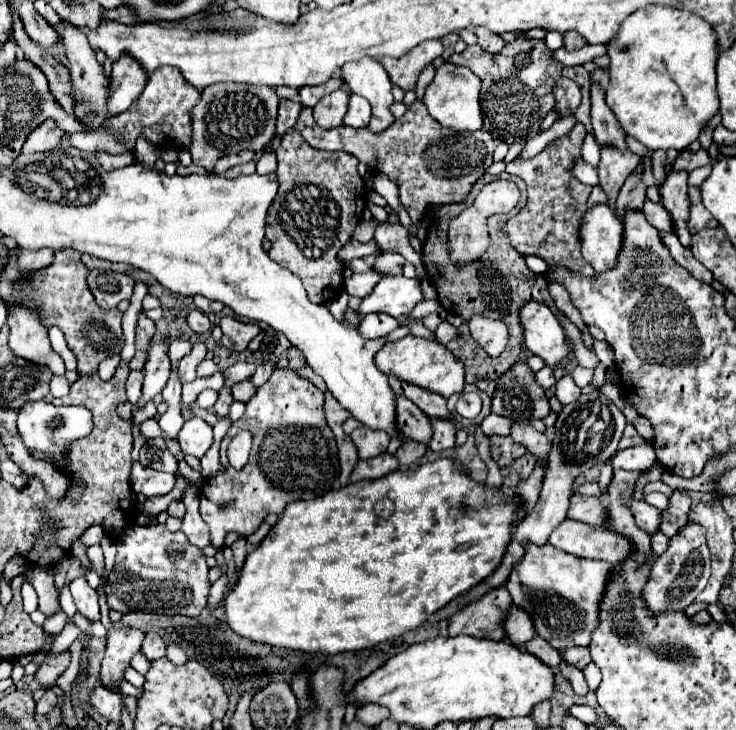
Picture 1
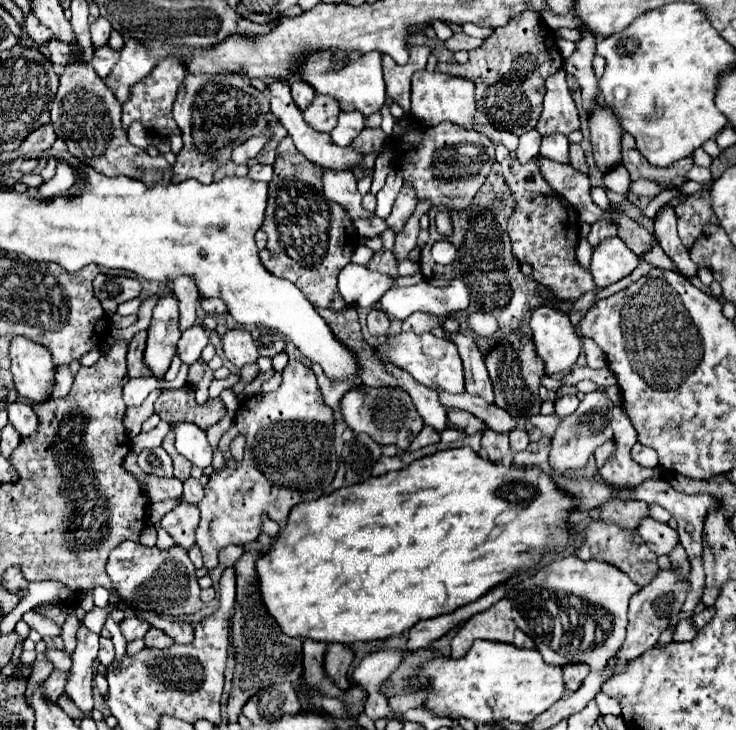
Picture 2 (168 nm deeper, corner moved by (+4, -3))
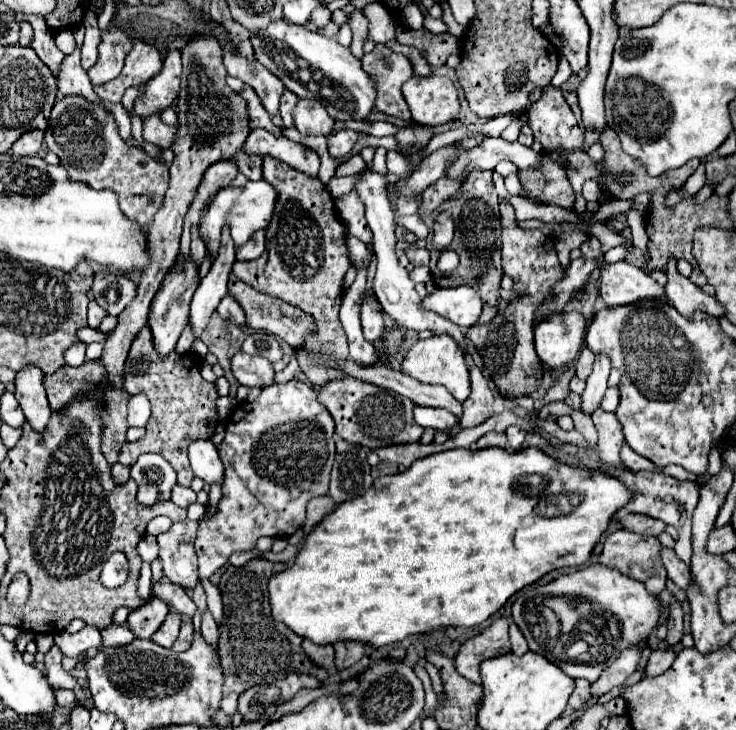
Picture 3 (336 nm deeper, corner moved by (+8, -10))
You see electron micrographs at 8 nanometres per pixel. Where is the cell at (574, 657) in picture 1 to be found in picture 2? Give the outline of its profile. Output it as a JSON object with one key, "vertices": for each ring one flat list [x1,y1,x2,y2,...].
{"vertices":[[568,664,568,666,562,666,562,672,564,672,566,688,570,688,574,692,580,688,580,684,584,682,584,678,588,676,590,670,586,664]]}

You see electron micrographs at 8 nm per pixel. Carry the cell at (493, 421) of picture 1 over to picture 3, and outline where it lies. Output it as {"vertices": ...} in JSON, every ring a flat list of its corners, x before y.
{"vertices":[[414,407,414,421,422,427,432,427,438,431,452,431,454,425,458,425,458,417,454,417,450,411,442,409,430,409,430,407]]}

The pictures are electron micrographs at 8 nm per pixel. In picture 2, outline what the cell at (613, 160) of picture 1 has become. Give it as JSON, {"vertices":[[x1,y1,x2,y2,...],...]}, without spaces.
{"vertices":[[600,102,594,104,590,112,590,138,592,138,592,150,596,164,602,172,610,170,612,166,620,164,620,136,622,128,616,116,608,106,602,106]]}

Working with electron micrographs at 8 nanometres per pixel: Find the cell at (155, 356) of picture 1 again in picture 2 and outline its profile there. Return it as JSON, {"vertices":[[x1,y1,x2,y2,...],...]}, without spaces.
{"vertices":[[160,296,154,306,152,324,148,328,148,342,144,360,156,378,162,378,176,354,176,344,182,336,178,326,178,300,176,296]]}

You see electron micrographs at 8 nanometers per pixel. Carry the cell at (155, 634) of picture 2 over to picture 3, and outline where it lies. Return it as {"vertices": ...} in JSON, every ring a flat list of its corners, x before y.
{"vertices":[[170,613,166,617,166,621,162,623,160,631,156,631,152,635,152,641,158,643,158,645,162,645,162,647,172,647,172,643,178,637,178,629,180,629,180,615,178,613]]}

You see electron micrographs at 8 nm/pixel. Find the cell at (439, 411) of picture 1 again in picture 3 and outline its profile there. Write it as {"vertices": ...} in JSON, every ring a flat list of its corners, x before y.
{"vertices":[[236,275,230,277,228,281,228,291,230,295,242,305,242,309,246,311,246,319,248,319,248,325,254,327,254,329,262,329,262,331,268,331,280,339,284,339,288,345,292,347,304,347,304,341,306,337,314,335,316,333,316,321,312,321,312,317,304,311,300,311,298,307,292,307,288,303,284,303,282,299,276,299,276,297,270,297,270,295,264,295,252,287,248,287,246,283,242,283,240,279,236,279]]}

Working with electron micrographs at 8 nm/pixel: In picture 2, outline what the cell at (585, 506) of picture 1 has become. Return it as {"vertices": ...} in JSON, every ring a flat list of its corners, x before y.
{"vertices":[[610,500,602,508,600,520,608,524,622,524,624,528,638,528,640,522,650,516,648,504,634,500]]}

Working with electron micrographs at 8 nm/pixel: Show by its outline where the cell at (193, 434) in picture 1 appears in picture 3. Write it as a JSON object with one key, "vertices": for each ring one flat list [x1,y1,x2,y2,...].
{"vertices":[[204,439,194,441,188,447,188,459,196,477,200,477,206,483,214,483,214,481,222,483,224,467,212,441,204,441]]}

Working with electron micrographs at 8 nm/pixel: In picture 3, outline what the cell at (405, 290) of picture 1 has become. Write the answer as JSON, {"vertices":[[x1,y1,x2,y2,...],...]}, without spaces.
{"vertices":[[448,287,428,293,422,299,422,307,442,315,460,327,470,327,480,317,482,301,478,291,472,287]]}

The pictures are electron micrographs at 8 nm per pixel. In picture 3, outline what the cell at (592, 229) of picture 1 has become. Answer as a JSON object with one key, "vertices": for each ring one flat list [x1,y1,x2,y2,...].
{"vertices":[[618,261,602,269,600,297,608,307,616,307,638,299,666,299,666,293,664,287,654,283,642,269]]}

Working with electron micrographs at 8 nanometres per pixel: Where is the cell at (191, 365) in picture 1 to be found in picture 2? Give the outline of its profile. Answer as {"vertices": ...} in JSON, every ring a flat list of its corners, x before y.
{"vertices":[[194,324,182,332,178,342,178,356,184,364,194,364,200,358,202,348,208,344,208,334,204,332,202,324]]}

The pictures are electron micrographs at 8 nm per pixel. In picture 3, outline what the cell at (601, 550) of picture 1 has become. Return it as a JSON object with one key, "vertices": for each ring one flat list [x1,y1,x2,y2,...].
{"vertices":[[624,529,610,533,606,537,604,551,598,557,598,563,606,565,606,567,614,567,622,575,628,575,632,579,642,581,650,595,660,595,664,585,666,585,666,569,660,563,660,541,656,537,650,537,650,535,636,535,636,533,624,531]]}

